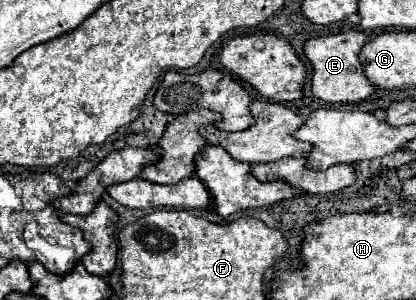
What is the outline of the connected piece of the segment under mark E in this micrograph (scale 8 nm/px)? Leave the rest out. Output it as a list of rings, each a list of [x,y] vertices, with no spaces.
[[[346,30],[340,34],[332,34],[332,36],[310,38],[306,42],[304,52],[314,66],[312,94],[316,98],[330,102],[330,104],[360,102],[378,90],[378,86],[374,82],[368,82],[368,78],[364,78],[364,64],[360,62],[360,56],[358,56],[368,40],[370,40],[370,34],[366,34],[364,30]]]

